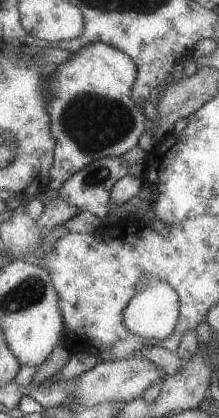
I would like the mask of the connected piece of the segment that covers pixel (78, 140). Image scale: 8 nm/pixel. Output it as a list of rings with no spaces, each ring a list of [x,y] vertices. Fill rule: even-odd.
[[[104,42],[89,43],[48,74],[48,116],[51,117],[51,136],[55,139],[54,163],[48,187],[57,190],[66,180],[89,163],[103,157],[122,157],[137,146],[139,136],[148,126],[148,119],[131,98],[138,70],[130,56]]]

